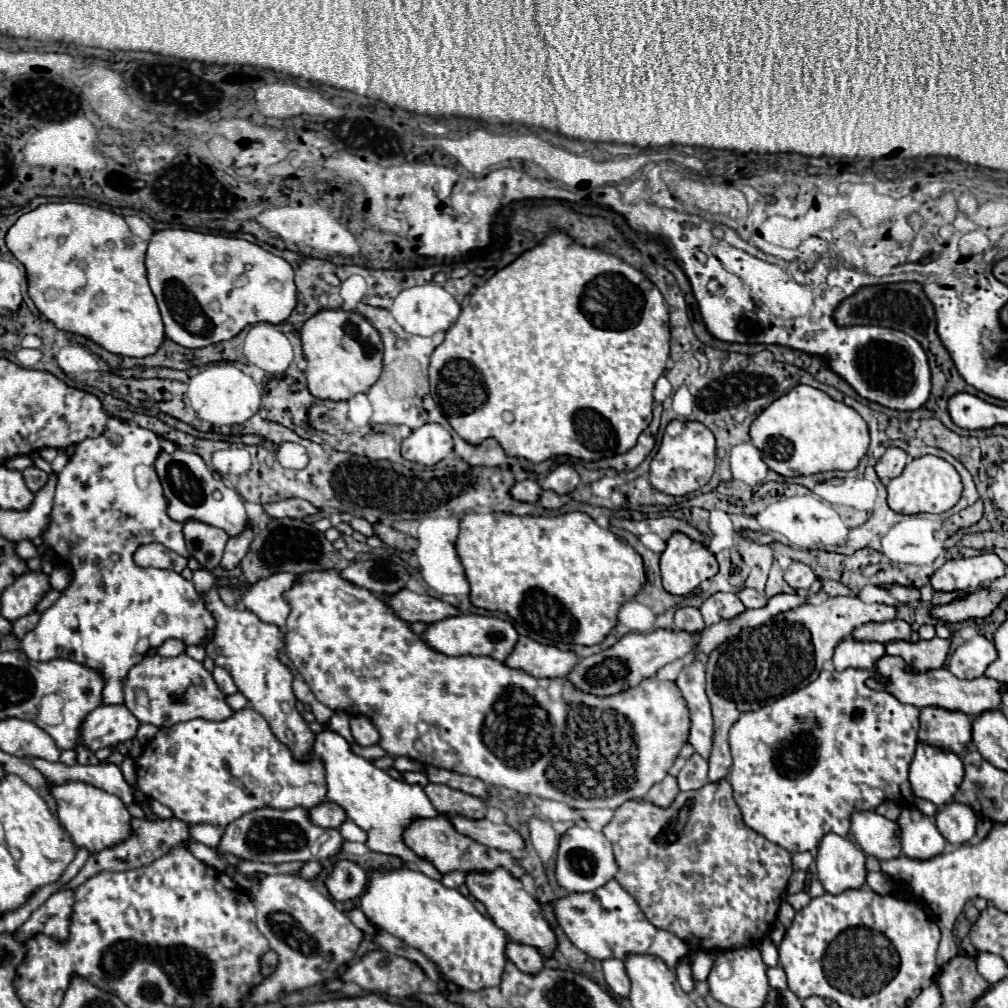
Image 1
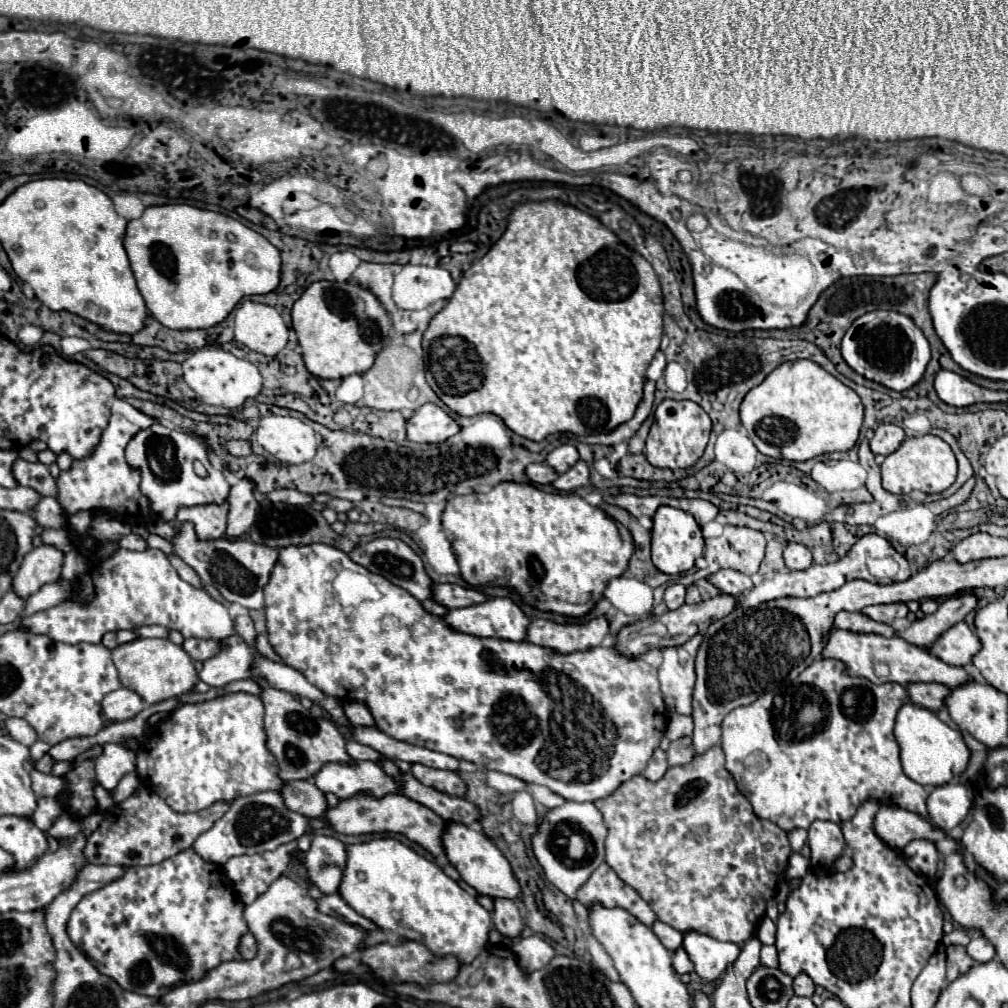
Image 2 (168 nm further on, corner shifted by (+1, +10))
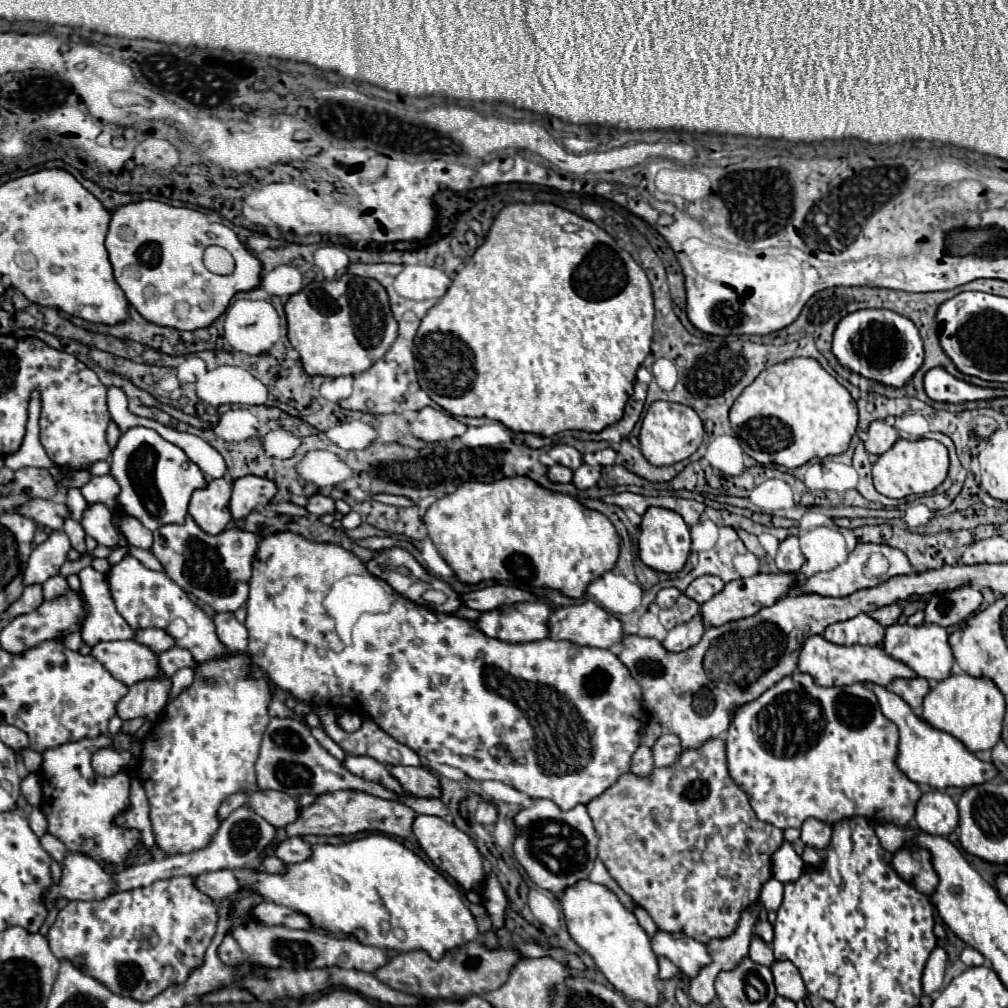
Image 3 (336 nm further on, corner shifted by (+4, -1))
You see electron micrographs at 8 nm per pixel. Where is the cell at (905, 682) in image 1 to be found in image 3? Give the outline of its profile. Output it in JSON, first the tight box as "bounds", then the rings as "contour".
{"bounds":[798,636,916,686],"contour":[[[810,636],[800,648],[800,664],[798,672],[810,674],[820,686],[848,686],[854,682],[874,682],[880,686],[888,686],[894,678],[914,678],[916,674],[902,662],[886,656],[878,646],[838,646],[824,636]]]}

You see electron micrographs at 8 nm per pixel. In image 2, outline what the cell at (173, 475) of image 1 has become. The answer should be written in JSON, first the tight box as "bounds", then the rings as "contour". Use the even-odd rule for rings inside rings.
{"bounds":[127,423,231,523],"contour":[[[155,423],[149,429],[139,431],[131,443],[127,445],[127,463],[133,469],[141,469],[141,491],[143,495],[149,497],[151,509],[157,513],[159,519],[173,523],[177,509],[187,507],[187,505],[209,505],[217,503],[223,505],[227,501],[227,493],[231,485],[227,483],[225,475],[209,463],[209,453],[205,445],[191,435],[177,431],[177,429],[167,429],[161,423]],[[193,461],[201,461],[209,475],[205,479],[197,477],[193,469]]]}

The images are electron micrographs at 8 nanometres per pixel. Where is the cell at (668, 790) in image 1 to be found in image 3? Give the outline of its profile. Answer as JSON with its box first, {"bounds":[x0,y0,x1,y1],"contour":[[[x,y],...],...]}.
{"bounds":[630,746,654,776],"contour":[[[638,746],[638,750],[632,756],[630,762],[630,772],[638,774],[638,776],[650,776],[654,768],[654,760],[652,760],[652,752],[648,746]]]}

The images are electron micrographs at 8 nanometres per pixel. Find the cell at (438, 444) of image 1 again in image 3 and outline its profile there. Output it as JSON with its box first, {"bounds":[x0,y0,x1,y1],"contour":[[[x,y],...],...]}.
{"bounds":[412,408,466,442],"contour":[[[422,408],[412,422],[412,434],[416,438],[422,438],[426,442],[442,442],[442,440],[452,440],[460,434],[464,434],[466,424],[458,422],[454,416],[450,416],[444,410],[434,410],[434,408]]]}

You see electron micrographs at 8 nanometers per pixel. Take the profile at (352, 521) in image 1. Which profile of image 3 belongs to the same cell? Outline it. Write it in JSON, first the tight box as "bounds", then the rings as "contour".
{"bounds":[306,494,336,516],"contour":[[[312,494],[308,498],[308,504],[306,504],[306,510],[310,514],[318,514],[318,516],[324,516],[324,514],[334,514],[336,508],[334,508],[334,500],[330,496],[322,496],[322,494]]]}

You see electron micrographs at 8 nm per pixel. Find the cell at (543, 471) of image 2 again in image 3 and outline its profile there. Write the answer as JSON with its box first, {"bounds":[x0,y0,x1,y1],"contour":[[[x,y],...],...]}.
{"bounds":[548,464,572,482],"contour":[[[554,464],[550,470],[548,470],[548,478],[552,482],[570,482],[572,480],[572,470],[570,468],[564,468],[562,464]]]}

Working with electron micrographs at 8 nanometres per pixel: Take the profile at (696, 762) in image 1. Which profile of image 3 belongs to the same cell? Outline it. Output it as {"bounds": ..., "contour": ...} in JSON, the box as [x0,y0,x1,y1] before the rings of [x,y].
{"bounds":[652,734,682,766],"contour":[[[662,734],[652,746],[654,766],[670,766],[670,764],[674,764],[674,760],[680,756],[680,752],[682,752],[680,738],[676,734]]]}

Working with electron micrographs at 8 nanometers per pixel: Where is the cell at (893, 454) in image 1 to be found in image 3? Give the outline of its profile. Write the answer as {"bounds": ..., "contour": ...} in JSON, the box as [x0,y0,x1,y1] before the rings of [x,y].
{"bounds":[864,420,898,454],"contour":[[[874,420],[868,428],[868,438],[864,442],[866,450],[870,454],[884,454],[888,448],[892,448],[892,444],[898,440],[898,432],[886,424],[886,420]]]}

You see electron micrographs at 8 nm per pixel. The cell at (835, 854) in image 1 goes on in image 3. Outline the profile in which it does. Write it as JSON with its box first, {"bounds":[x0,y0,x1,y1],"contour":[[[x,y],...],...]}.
{"bounds":[800,820,832,848],"contour":[[[806,820],[800,828],[800,840],[812,848],[826,848],[830,842],[832,828],[822,820]]]}

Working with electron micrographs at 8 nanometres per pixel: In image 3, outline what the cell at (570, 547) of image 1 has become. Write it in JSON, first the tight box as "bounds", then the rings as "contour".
{"bounds":[424,476,620,598],"contour":[[[512,476],[496,482],[464,482],[456,492],[438,498],[424,514],[430,540],[450,564],[454,574],[466,584],[484,580],[508,582],[518,588],[554,588],[570,598],[582,598],[586,586],[612,570],[620,554],[620,538],[612,522],[596,510],[584,508],[576,498],[552,492],[528,476]]]}

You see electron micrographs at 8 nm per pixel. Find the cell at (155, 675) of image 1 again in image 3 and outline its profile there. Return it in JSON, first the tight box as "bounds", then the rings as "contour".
{"bounds":[90,640,162,686],"contour":[[[114,640],[94,644],[90,656],[96,658],[116,680],[132,686],[144,678],[162,676],[156,654],[134,640]]]}

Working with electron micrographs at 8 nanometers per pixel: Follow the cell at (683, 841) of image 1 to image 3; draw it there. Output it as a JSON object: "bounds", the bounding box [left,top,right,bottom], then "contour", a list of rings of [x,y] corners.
{"bounds":[586,738,784,944],"contour":[[[722,738],[706,740],[704,744],[700,744],[700,748],[682,750],[682,754],[678,756],[674,766],[654,768],[652,776],[648,776],[648,778],[636,776],[632,772],[622,774],[608,790],[604,790],[598,798],[590,800],[586,804],[586,808],[588,808],[588,814],[590,814],[592,822],[594,822],[596,834],[600,838],[600,842],[598,842],[598,858],[604,862],[604,866],[610,872],[610,876],[622,886],[622,890],[636,904],[640,904],[640,906],[644,906],[648,910],[648,914],[652,916],[652,920],[656,922],[656,926],[660,930],[664,930],[664,932],[682,932],[682,934],[686,934],[686,936],[690,936],[690,938],[694,938],[694,940],[698,940],[702,944],[708,944],[708,940],[712,940],[712,938],[730,936],[736,930],[740,912],[746,906],[750,906],[752,902],[758,900],[762,884],[772,876],[772,854],[778,850],[778,846],[784,840],[780,828],[756,818],[756,814],[752,812],[752,806],[748,802],[748,796],[728,776],[728,764],[726,764],[726,752],[724,752],[724,740]]]}

